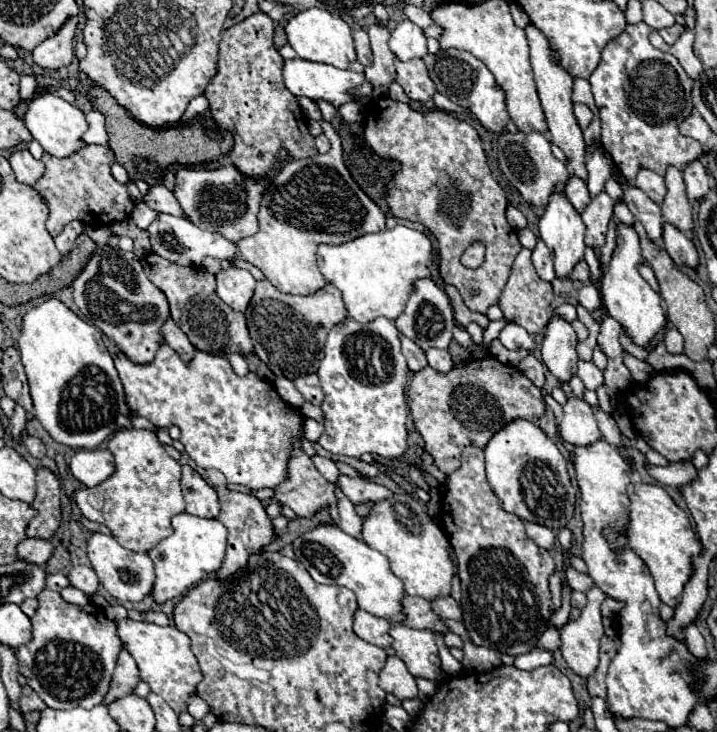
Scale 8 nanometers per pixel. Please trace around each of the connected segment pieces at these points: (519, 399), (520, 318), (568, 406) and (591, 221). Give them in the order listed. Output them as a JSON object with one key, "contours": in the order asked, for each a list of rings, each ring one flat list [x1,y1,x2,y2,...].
{"contours":[[[496,358,472,360,468,364,456,366,448,374,438,374,430,366,426,366,424,370,414,374,410,388,408,388,408,398,410,398,414,426,424,440,424,450,434,458,434,466,446,474,454,472,460,466,460,456,462,456,462,450,466,446,484,448,488,444,488,440,500,428,504,428,504,424,510,424,512,420,534,422,546,410,542,390,538,386,534,386,518,368,508,366,508,364,500,364]],[[522,248,520,254,516,256,516,262,512,266,512,274,508,278,508,284,506,284,504,292,502,292,502,298,500,298,498,306,502,308,504,318,508,318,510,322,526,328,530,334,538,334,538,332,544,330,544,326,550,320,550,304,552,304,554,292,552,292,550,282,544,282,544,280,540,280,536,276,530,254,532,252,528,248]],[[560,384,560,388,568,394,568,402,564,404,564,418,560,424,560,434,566,442,572,442,576,446,594,444,600,440,600,428,596,424,596,418,590,410,590,406,582,400,578,400,568,384]],[[602,192,592,202,588,208,582,212,582,222,586,224,586,244,592,248,602,248,606,242,606,232,608,232,608,222,612,218,612,208,614,200]]]}

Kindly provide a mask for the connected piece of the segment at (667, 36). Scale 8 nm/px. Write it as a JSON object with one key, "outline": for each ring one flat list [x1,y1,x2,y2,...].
{"outline":[[674,24,674,26,662,28,662,30,658,30,658,32,660,32,660,36,664,36,664,42,666,42,666,44,674,44,674,42,680,38,680,34,684,32,684,26]]}

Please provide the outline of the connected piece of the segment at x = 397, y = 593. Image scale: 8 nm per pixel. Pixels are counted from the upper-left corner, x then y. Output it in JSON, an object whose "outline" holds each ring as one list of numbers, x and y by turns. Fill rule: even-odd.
{"outline":[[318,526,312,532,306,532,292,544,298,560,306,566,310,576,320,584,340,584,350,588,356,598,358,606,378,618,386,618,390,622,404,622,404,610,402,600,406,596,404,584,398,576,392,574,388,566,388,558,380,554,378,550,372,550,368,544,364,544,358,538,348,536,338,526]]}

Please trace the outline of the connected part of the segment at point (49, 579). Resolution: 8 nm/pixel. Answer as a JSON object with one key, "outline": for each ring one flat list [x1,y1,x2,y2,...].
{"outline":[[54,574,54,576,46,576,46,586,50,590,62,590,62,588,66,588,70,584,68,584,68,578,64,574]]}

